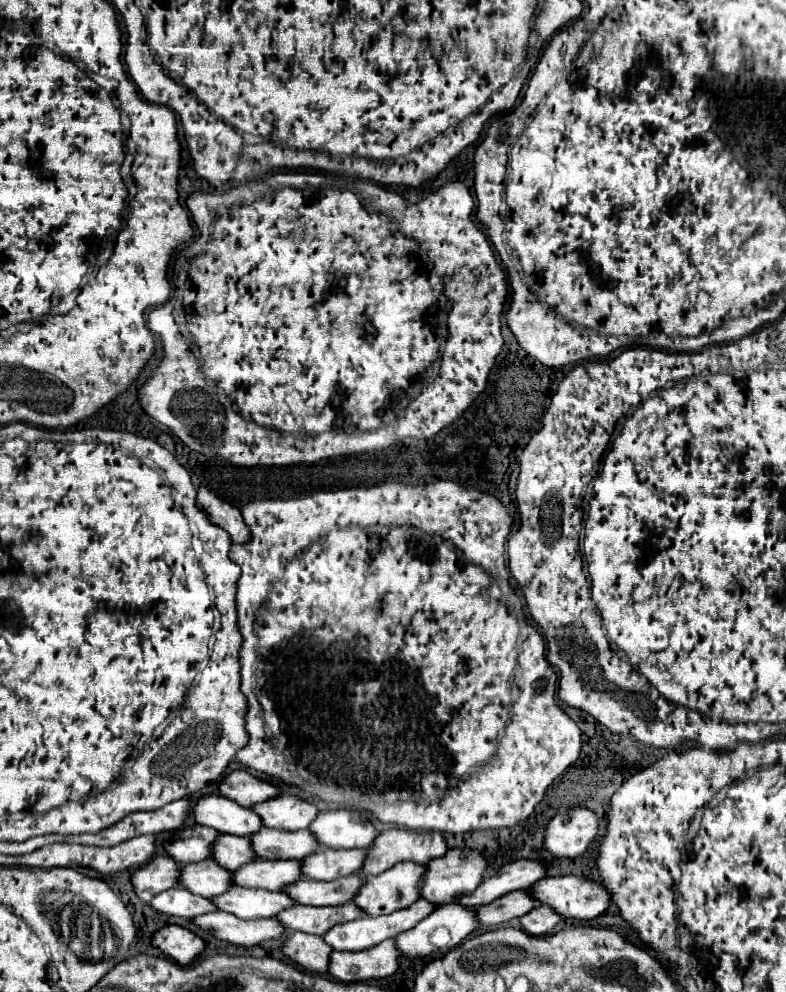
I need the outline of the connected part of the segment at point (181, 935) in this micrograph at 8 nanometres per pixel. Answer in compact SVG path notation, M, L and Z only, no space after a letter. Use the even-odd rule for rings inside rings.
M178 925L162 927L154 935L152 943L162 953L176 959L180 965L190 965L206 949L206 941L200 935L196 935L184 927L178 927Z

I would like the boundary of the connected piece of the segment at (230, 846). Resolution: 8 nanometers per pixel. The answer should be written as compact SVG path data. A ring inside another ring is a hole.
M222 835L222 837L218 837L218 841L212 847L212 859L218 865L234 871L234 869L240 869L242 865L246 865L246 861L252 861L258 857L250 845L250 839Z

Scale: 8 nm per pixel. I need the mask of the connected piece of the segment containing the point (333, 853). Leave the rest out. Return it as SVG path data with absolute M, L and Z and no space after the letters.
M320 849L302 861L302 873L316 881L334 881L358 873L368 849Z

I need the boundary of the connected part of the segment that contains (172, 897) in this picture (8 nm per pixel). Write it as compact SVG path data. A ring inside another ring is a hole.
M174 887L164 893L158 893L154 897L154 901L150 901L150 905L160 913L188 917L188 919L216 911L214 903L210 899L194 897L194 893L186 893L186 889L182 889L182 887Z

